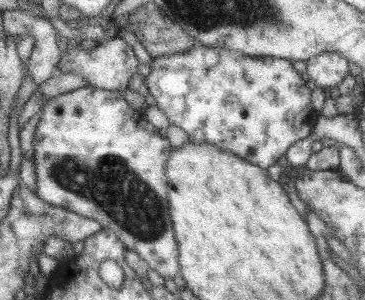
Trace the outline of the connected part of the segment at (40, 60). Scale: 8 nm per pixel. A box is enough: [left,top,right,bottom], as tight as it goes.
[23,16,60,85]

